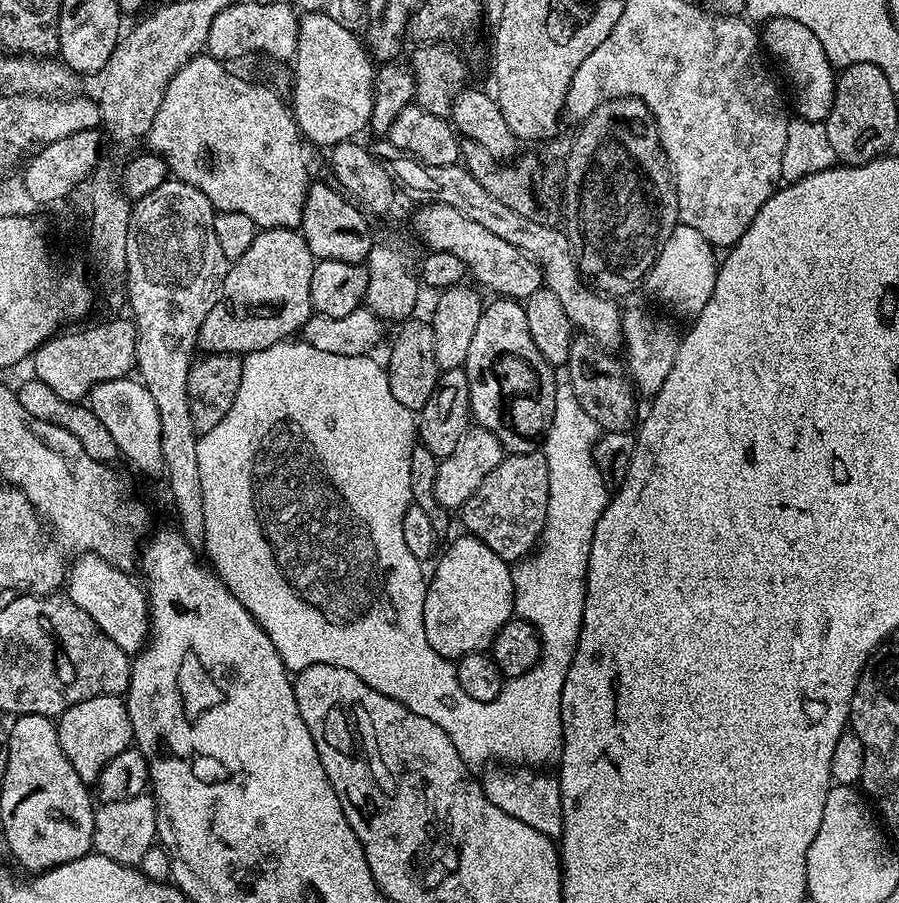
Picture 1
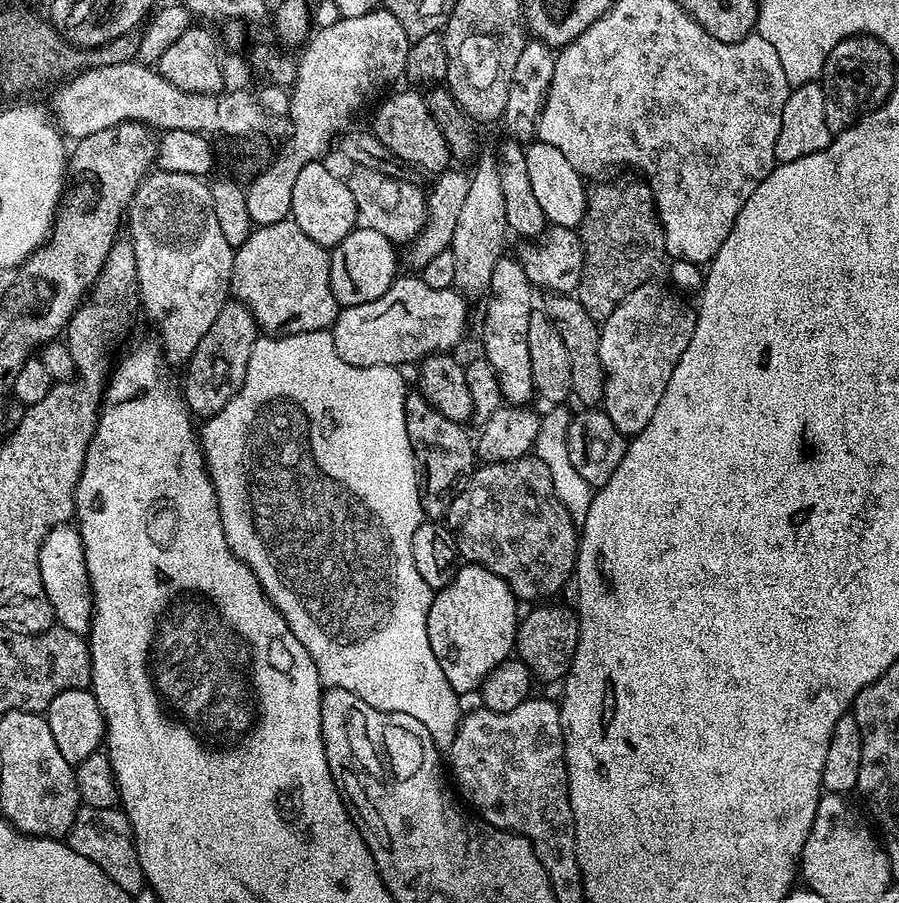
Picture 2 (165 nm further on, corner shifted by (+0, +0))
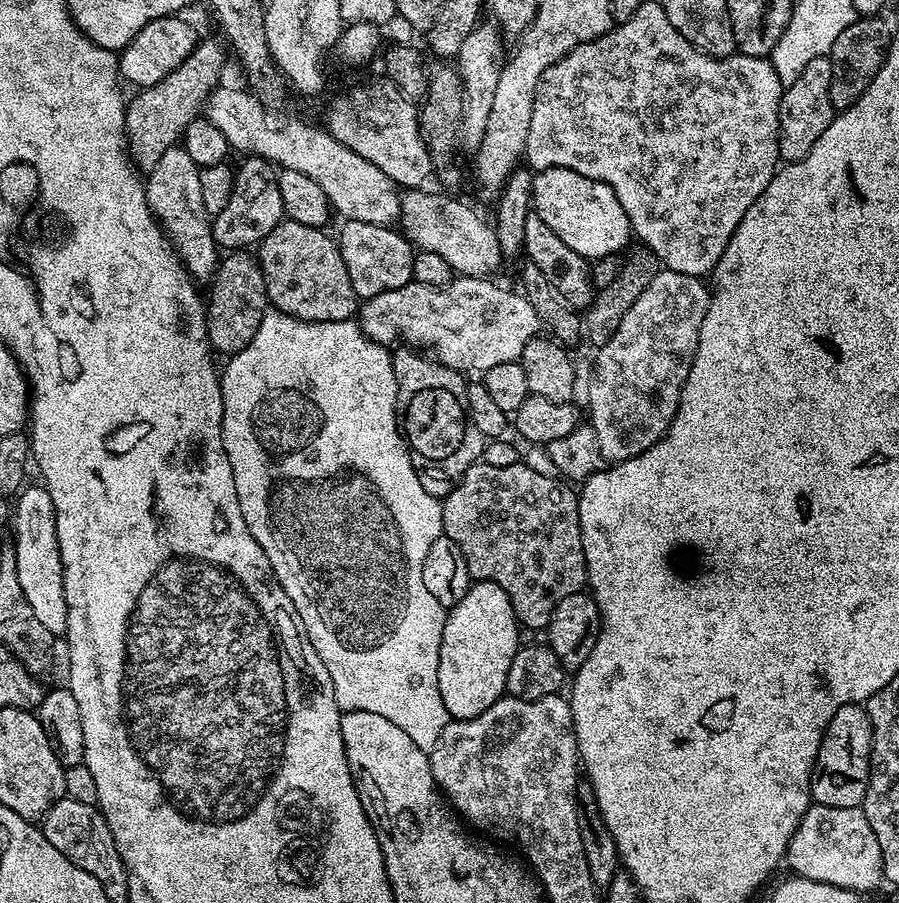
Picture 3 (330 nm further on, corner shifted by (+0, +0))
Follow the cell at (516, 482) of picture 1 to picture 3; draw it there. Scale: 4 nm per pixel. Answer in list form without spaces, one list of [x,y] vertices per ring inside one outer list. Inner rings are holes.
[[[477,462],[468,467],[464,477],[457,480],[451,492],[443,497],[444,509],[440,512],[444,519],[443,535],[450,537],[454,546],[462,550],[462,558],[466,558],[468,574],[473,581],[492,580],[506,590],[506,598],[510,598],[517,621],[525,629],[547,629],[554,606],[558,606],[562,598],[570,598],[570,594],[585,591],[588,582],[577,493],[573,489],[571,492],[568,489],[571,487],[563,479],[538,474],[538,470],[530,470],[523,462],[484,463]]]

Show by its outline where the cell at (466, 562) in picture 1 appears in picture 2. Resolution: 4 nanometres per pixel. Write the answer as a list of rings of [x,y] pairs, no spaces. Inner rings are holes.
[[[477,564],[457,567],[456,576],[433,595],[426,618],[430,650],[434,650],[446,682],[457,694],[475,693],[486,674],[513,655],[518,623],[516,607],[516,596],[504,579]]]

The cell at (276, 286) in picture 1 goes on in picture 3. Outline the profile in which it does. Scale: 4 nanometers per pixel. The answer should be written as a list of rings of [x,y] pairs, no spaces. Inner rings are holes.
[[[285,218],[260,241],[258,245],[260,269],[266,282],[268,303],[275,311],[284,312],[306,322],[342,322],[357,315],[358,298],[354,294],[350,274],[346,274],[346,262],[342,262],[339,243],[333,237],[331,240],[326,233],[324,228],[302,226],[302,222]]]

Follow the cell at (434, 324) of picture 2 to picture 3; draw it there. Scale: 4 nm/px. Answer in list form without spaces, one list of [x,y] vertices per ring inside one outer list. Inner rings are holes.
[[[460,276],[444,288],[410,283],[363,301],[358,308],[360,328],[375,344],[392,346],[400,339],[416,350],[432,348],[431,355],[461,374],[483,374],[502,362],[519,361],[526,342],[541,335],[542,325],[528,297],[499,288],[483,276]]]

